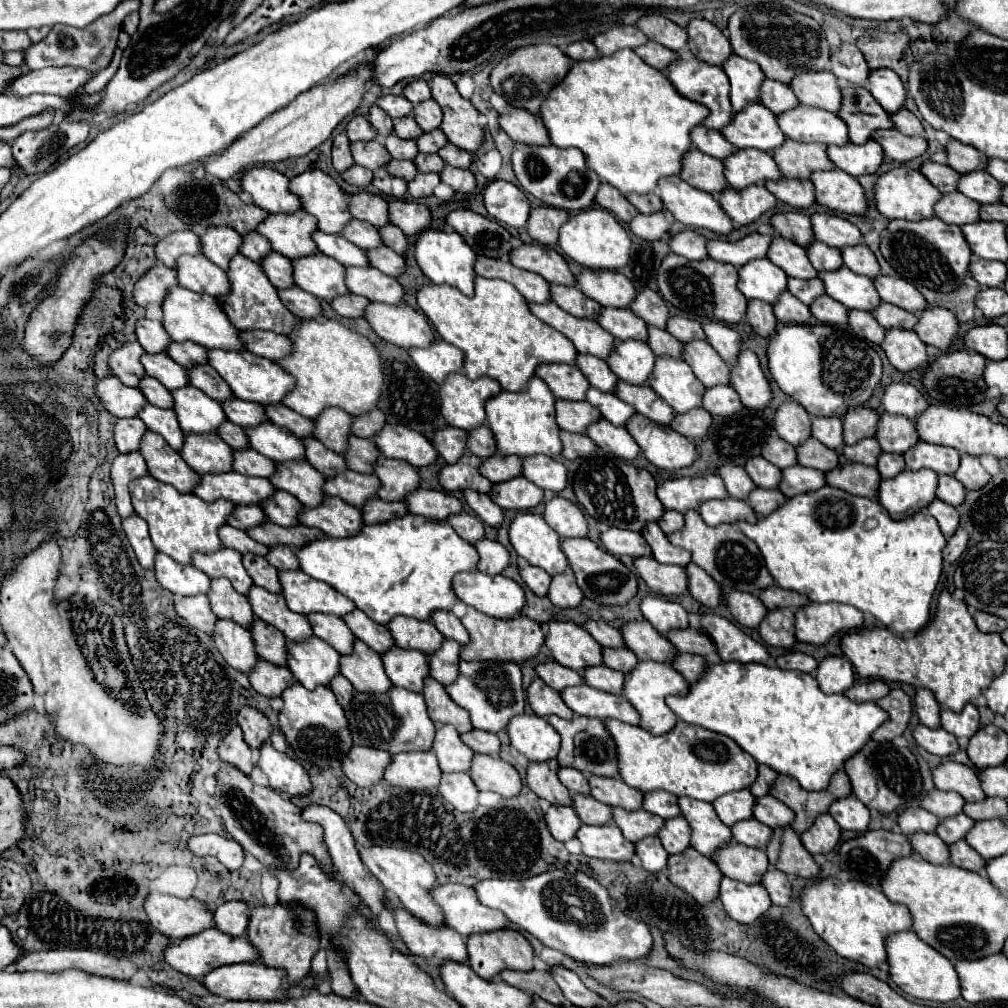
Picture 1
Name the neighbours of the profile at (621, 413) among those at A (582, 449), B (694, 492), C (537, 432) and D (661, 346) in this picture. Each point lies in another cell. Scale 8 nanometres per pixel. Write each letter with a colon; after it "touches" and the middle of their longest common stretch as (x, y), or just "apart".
A: apart
B: apart
C: apart
D: apart

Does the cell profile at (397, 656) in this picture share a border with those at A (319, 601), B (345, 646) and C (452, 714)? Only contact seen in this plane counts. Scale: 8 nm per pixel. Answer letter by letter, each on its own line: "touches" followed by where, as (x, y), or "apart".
A: apart
B: apart
C: touches (423, 684)

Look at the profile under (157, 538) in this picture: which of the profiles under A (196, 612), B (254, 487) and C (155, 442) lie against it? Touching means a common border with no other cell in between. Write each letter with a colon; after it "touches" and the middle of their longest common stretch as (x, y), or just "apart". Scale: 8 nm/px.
A: apart
B: touches (214, 500)
C: touches (168, 483)

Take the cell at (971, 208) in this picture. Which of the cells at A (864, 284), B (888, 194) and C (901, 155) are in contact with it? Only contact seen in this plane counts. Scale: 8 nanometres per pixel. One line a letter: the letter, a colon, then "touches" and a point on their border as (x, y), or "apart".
A: apart
B: touches (935, 203)
C: apart

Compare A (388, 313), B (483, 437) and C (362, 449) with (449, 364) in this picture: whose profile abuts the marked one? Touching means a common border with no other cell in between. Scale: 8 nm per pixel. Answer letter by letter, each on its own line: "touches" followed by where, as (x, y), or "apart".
A: touches (422, 347)
B: apart
C: apart

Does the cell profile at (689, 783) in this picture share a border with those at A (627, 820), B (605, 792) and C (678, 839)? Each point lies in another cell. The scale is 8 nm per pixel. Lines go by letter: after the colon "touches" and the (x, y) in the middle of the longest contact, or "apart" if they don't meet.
A: apart
B: touches (630, 785)
C: apart

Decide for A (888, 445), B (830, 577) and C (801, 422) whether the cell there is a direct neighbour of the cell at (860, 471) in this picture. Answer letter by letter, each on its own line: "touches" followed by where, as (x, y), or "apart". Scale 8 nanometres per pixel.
A: apart
B: touches (851, 493)
C: apart

